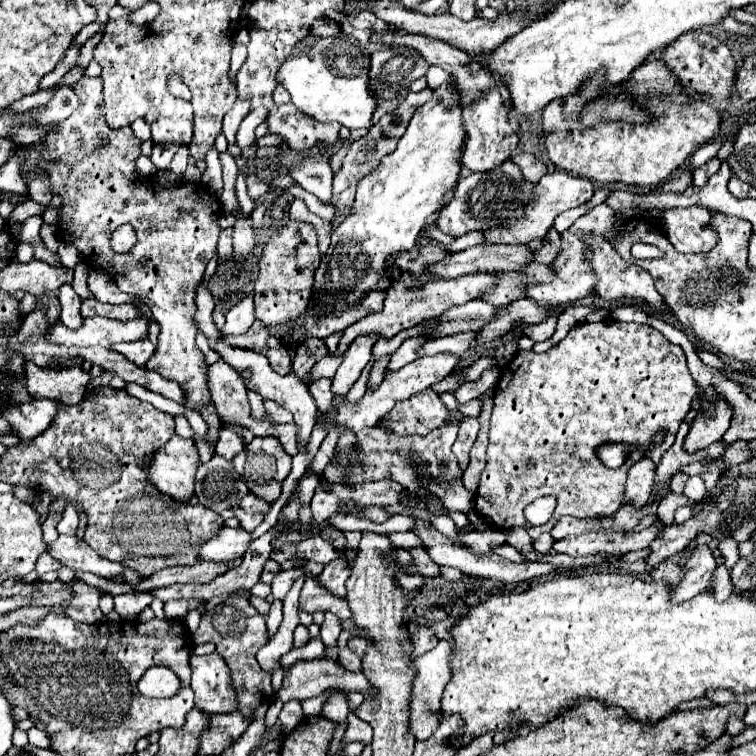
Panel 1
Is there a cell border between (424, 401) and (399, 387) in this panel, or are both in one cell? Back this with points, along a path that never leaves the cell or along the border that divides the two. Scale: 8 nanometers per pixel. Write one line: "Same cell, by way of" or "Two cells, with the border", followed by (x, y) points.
Two cells, with the border (381, 424), (381, 419), (394, 408), (396, 402), (407, 400), (414, 394), (431, 388)

